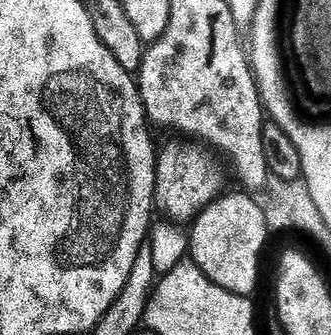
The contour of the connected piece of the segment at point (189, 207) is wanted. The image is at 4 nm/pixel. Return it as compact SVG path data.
M190 140L171 141L167 146L160 148L155 163L155 199L154 204L163 213L168 213L170 220L194 222L195 218L224 192L223 169L215 162L211 153L202 149L199 143L190 145Z

